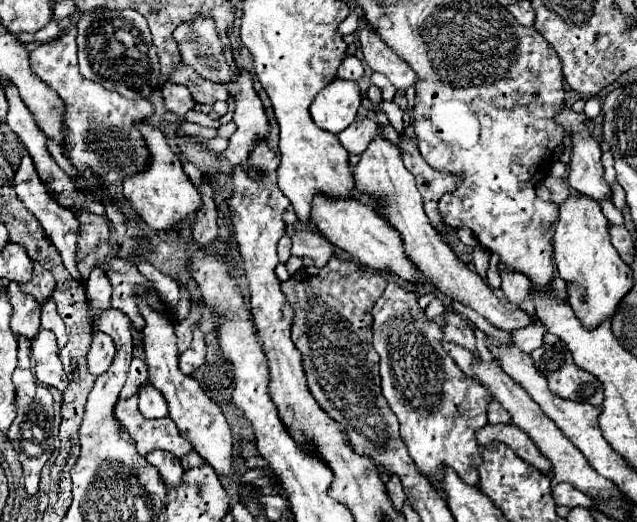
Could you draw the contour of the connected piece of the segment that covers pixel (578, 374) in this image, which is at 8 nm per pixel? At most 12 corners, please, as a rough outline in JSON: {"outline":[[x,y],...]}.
{"outline":[[565,345],[533,351],[559,397],[601,405],[603,385]]}

